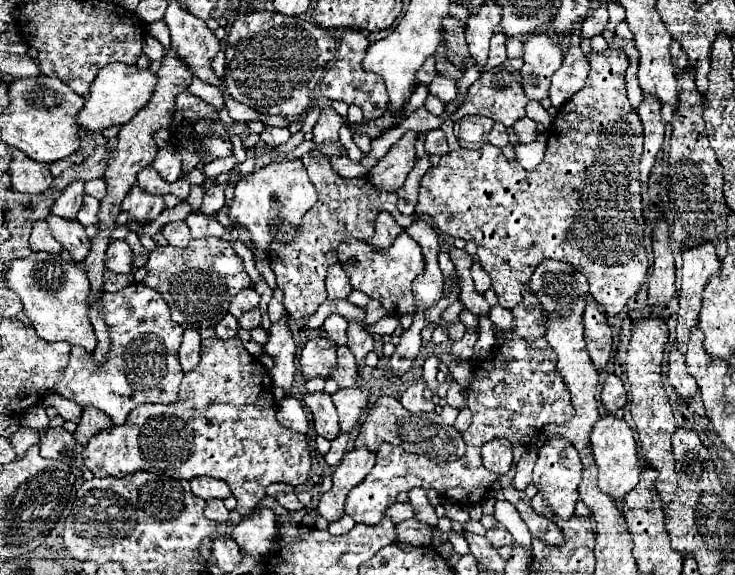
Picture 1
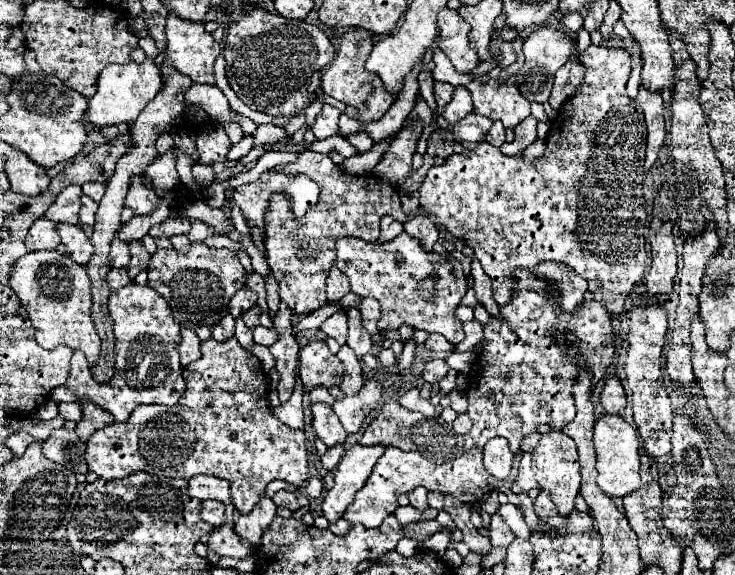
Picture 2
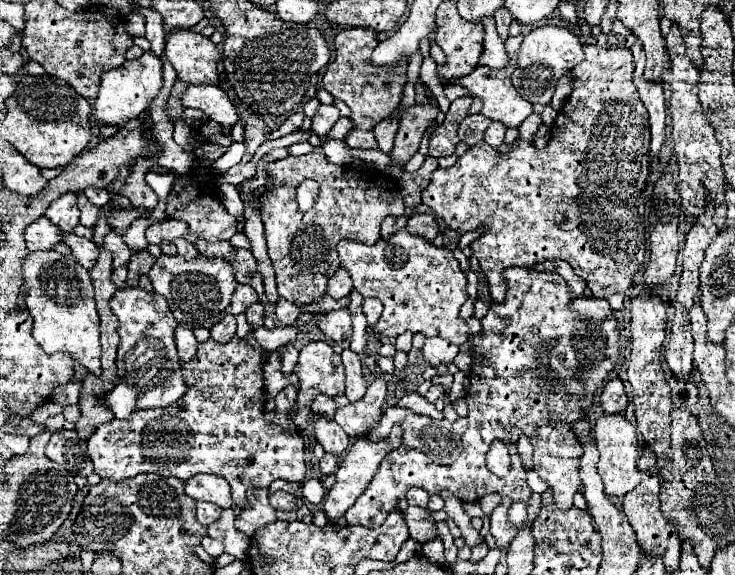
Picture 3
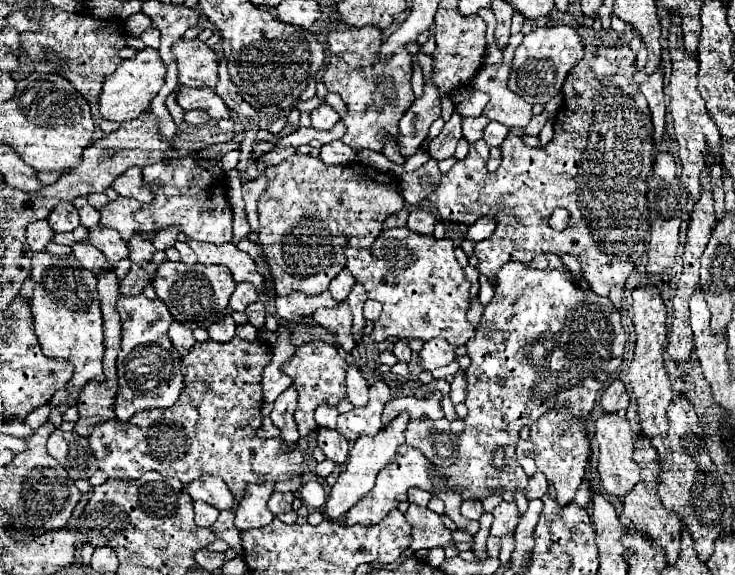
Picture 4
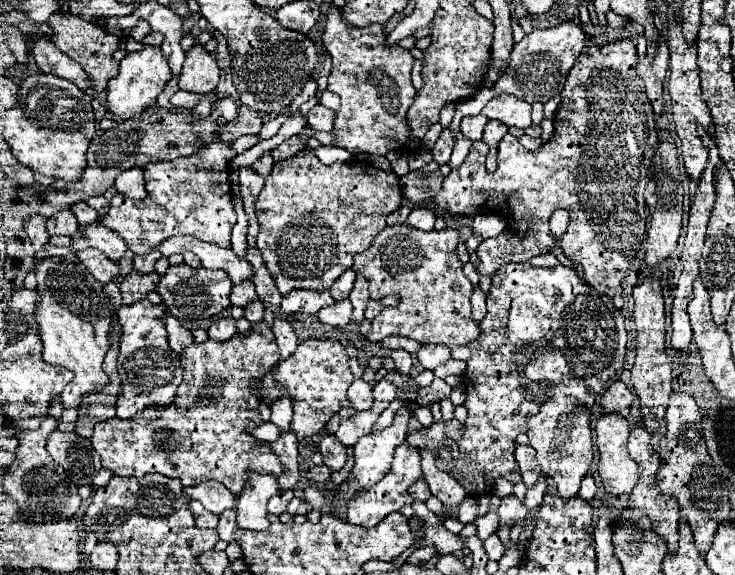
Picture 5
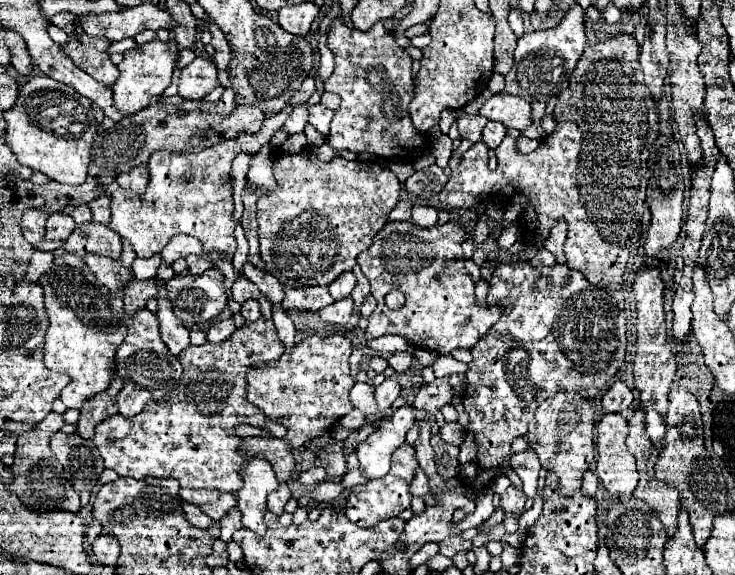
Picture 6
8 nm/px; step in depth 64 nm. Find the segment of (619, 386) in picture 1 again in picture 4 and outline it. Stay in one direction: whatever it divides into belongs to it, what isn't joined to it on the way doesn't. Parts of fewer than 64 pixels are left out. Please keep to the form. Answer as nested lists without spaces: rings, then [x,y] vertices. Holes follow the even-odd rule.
[[[614,380],[602,394],[600,398],[600,404],[604,408],[604,412],[622,412],[628,408],[628,392],[626,392],[626,386],[620,382],[620,380]]]

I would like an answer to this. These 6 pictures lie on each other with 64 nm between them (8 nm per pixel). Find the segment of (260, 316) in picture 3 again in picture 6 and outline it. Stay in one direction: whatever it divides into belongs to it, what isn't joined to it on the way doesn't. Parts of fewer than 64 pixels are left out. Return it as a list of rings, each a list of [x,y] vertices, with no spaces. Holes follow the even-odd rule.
[[[255,299],[247,300],[242,304],[240,314],[246,320],[258,320],[262,316],[259,302]]]

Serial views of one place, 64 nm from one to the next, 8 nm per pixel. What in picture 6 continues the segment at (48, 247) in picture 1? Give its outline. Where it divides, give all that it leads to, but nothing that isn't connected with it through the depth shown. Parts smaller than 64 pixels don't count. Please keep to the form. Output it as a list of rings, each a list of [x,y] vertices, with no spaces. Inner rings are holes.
[[[30,208],[28,212],[22,214],[20,228],[22,228],[24,238],[30,244],[38,244],[40,240],[44,240],[44,224],[46,224],[46,220],[48,220],[48,214],[42,212],[42,210],[36,210],[36,208]]]

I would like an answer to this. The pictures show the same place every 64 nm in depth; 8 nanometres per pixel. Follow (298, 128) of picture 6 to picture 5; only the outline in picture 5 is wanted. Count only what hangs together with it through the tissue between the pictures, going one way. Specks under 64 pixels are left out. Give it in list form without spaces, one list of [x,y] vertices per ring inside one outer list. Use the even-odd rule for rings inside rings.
[[[294,112],[294,114],[282,124],[282,130],[280,130],[276,136],[280,136],[282,142],[284,142],[284,140],[288,140],[288,138],[300,134],[304,126],[306,126],[306,118],[304,118],[300,112]]]

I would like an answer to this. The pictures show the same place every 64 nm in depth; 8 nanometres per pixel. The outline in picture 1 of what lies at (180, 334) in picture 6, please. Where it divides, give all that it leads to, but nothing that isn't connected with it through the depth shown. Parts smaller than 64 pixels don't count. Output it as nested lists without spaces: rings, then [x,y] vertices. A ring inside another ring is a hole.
[[[184,330],[184,340],[180,346],[180,364],[184,372],[196,368],[200,362],[200,334],[198,330]]]

